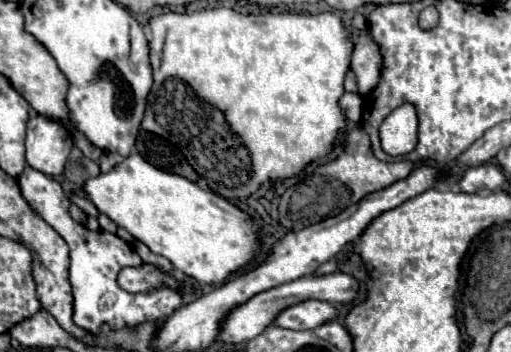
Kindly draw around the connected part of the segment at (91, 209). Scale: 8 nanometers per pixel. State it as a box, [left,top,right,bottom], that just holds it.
[71,196,99,218]

